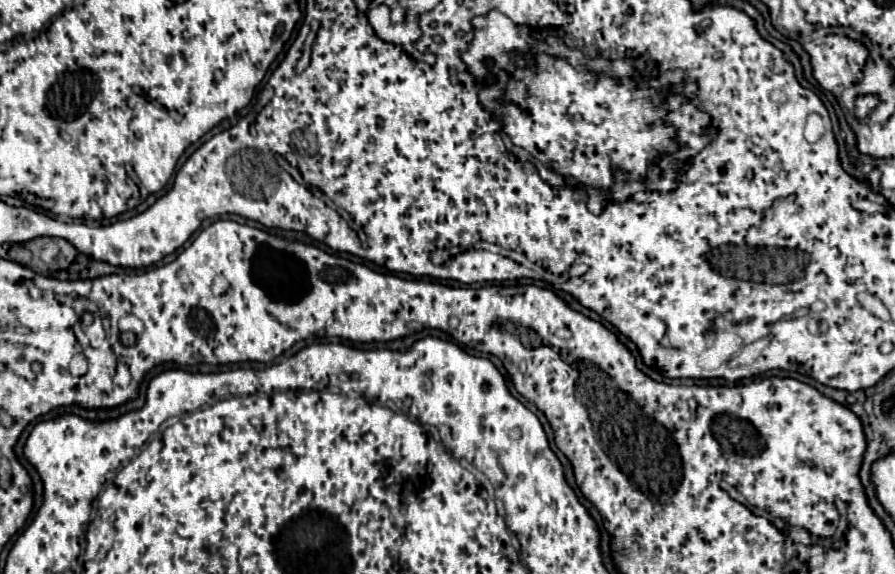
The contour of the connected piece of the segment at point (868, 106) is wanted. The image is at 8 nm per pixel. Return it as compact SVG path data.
M864 95L864 97L860 97L858 103L856 103L856 117L858 117L858 119L866 119L876 105L878 105L878 97L874 97L874 95Z

